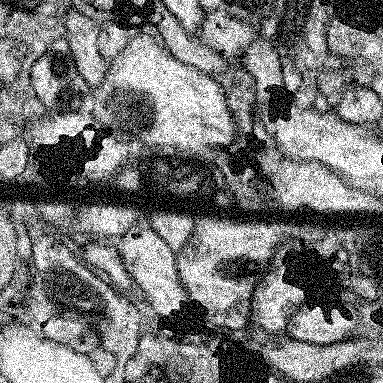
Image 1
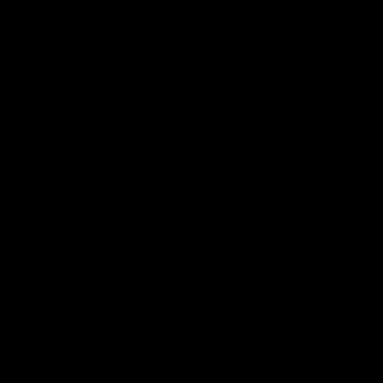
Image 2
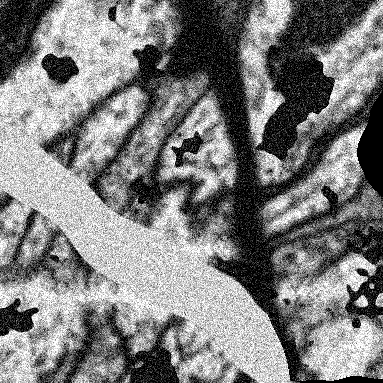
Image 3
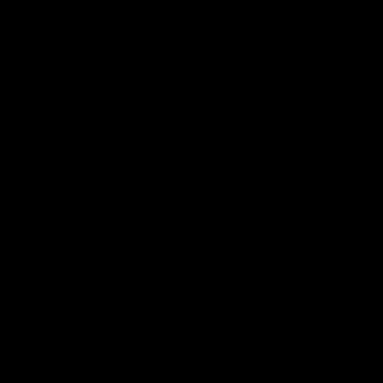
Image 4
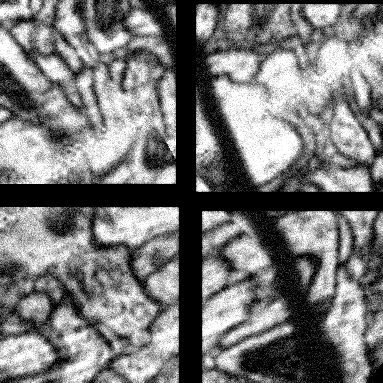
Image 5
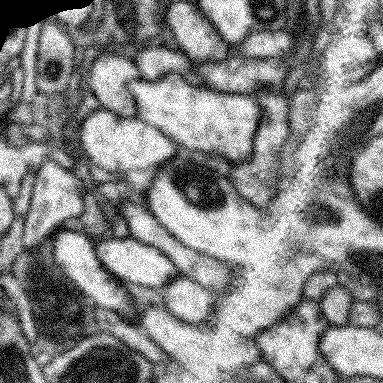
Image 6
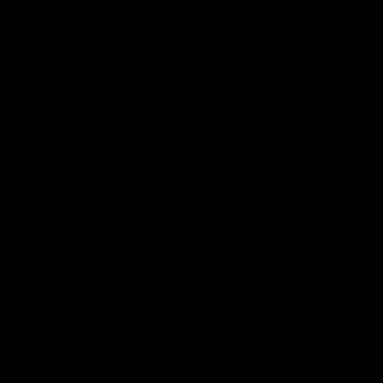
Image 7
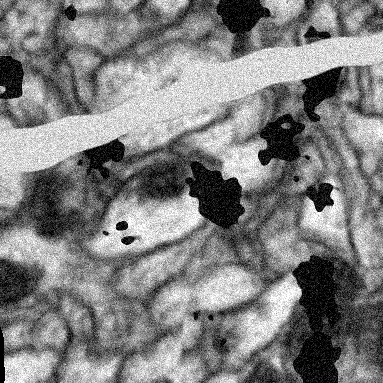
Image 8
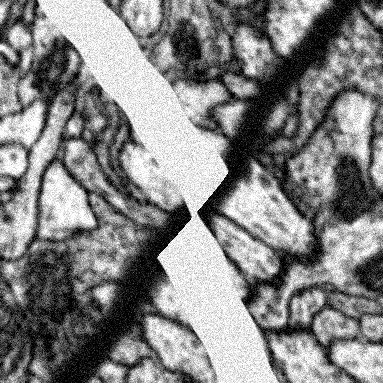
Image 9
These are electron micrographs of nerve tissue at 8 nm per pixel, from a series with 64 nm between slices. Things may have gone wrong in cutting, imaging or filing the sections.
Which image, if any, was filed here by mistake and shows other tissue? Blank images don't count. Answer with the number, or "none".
3

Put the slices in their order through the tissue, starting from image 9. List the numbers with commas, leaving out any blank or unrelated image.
9, 8, 6, 5, 1

